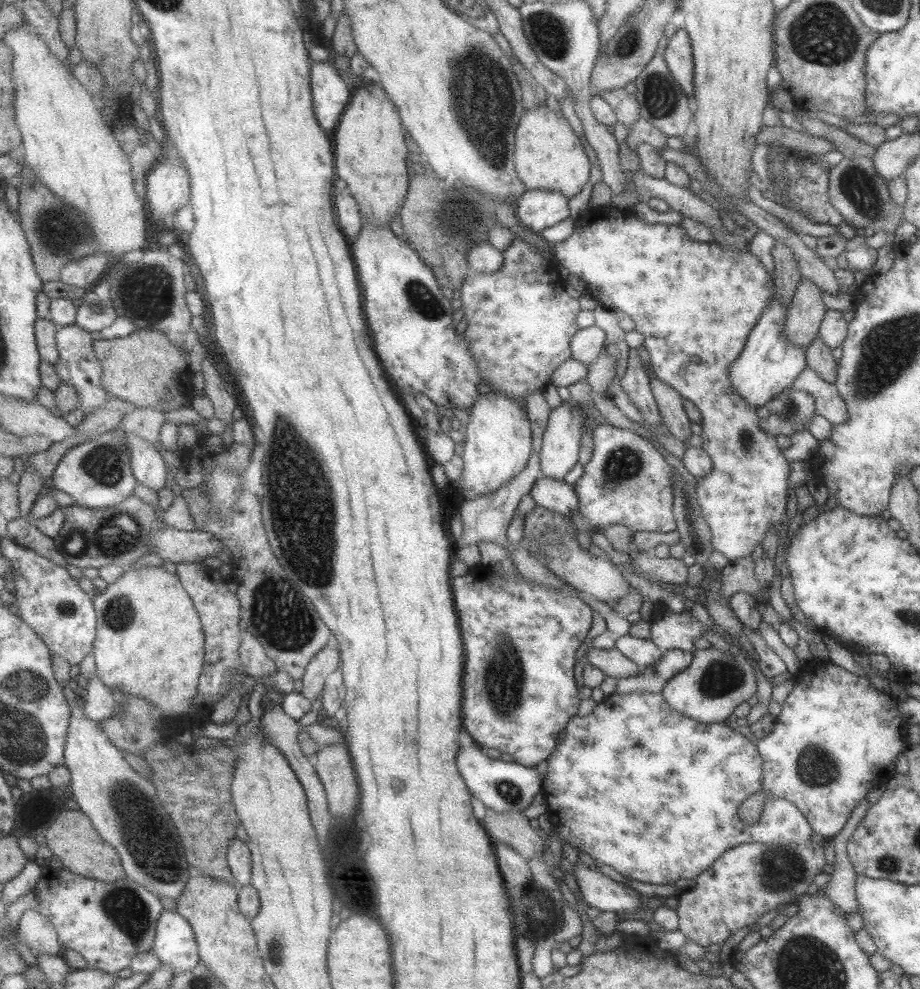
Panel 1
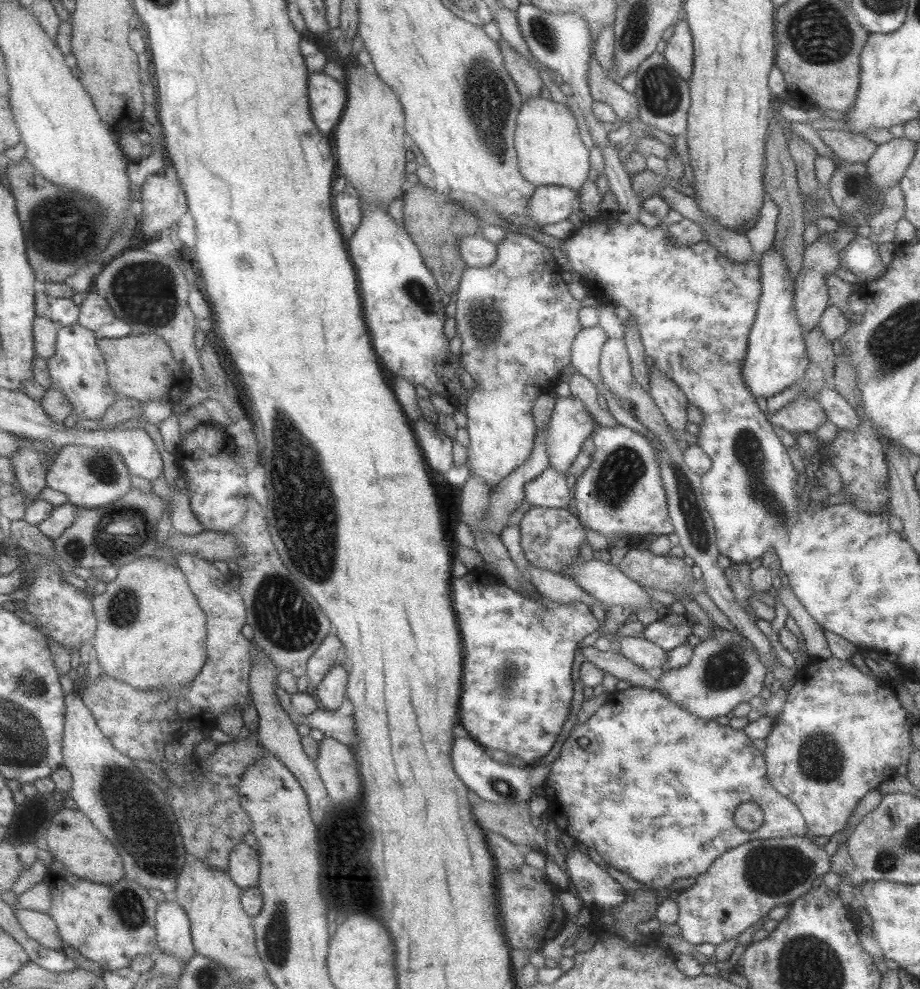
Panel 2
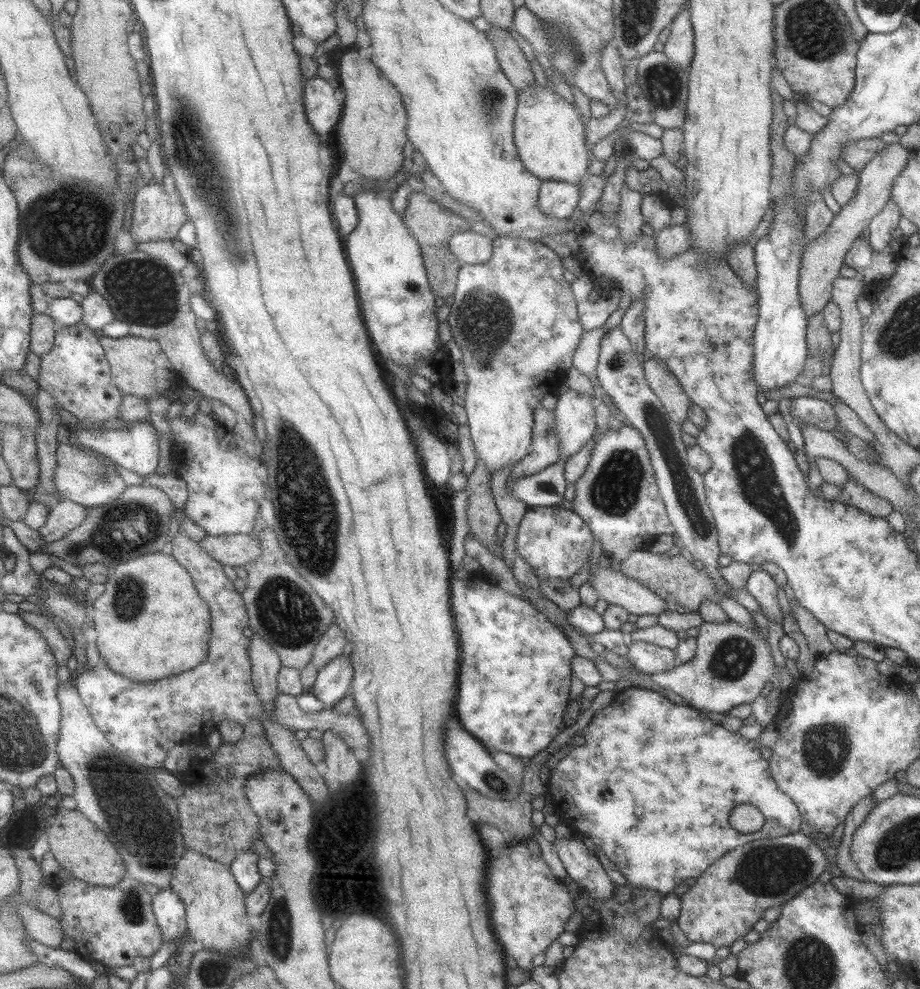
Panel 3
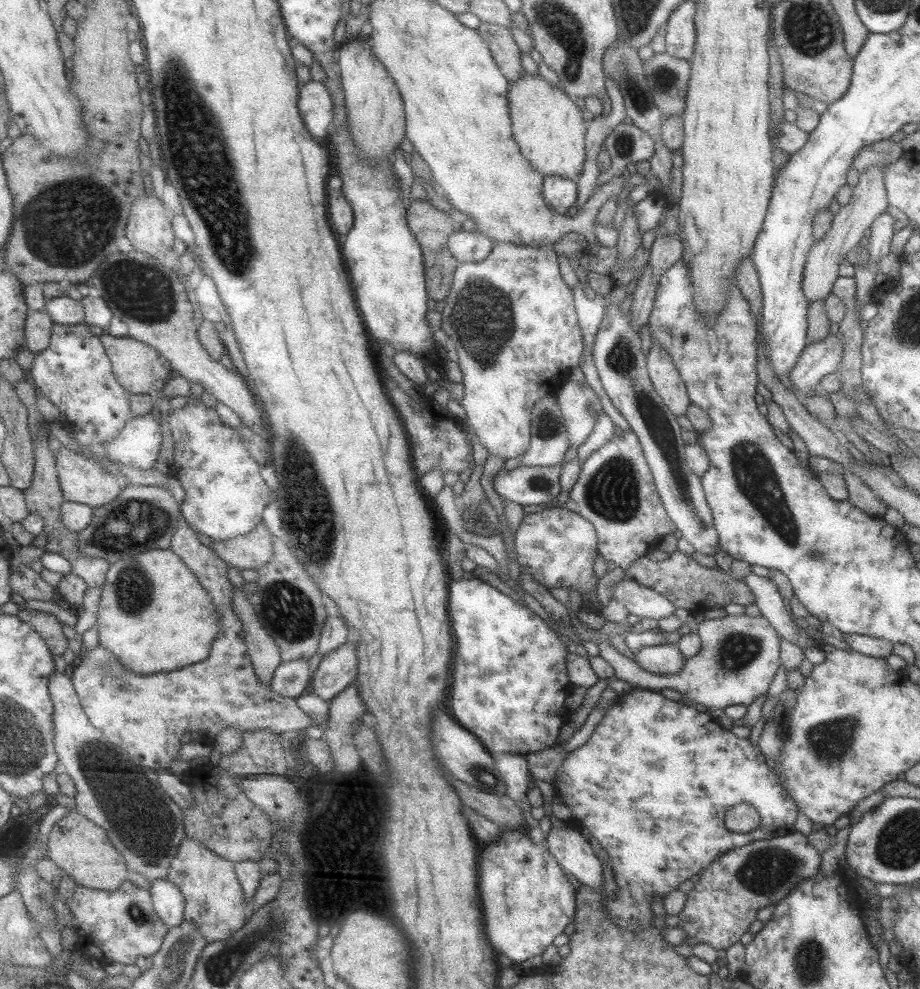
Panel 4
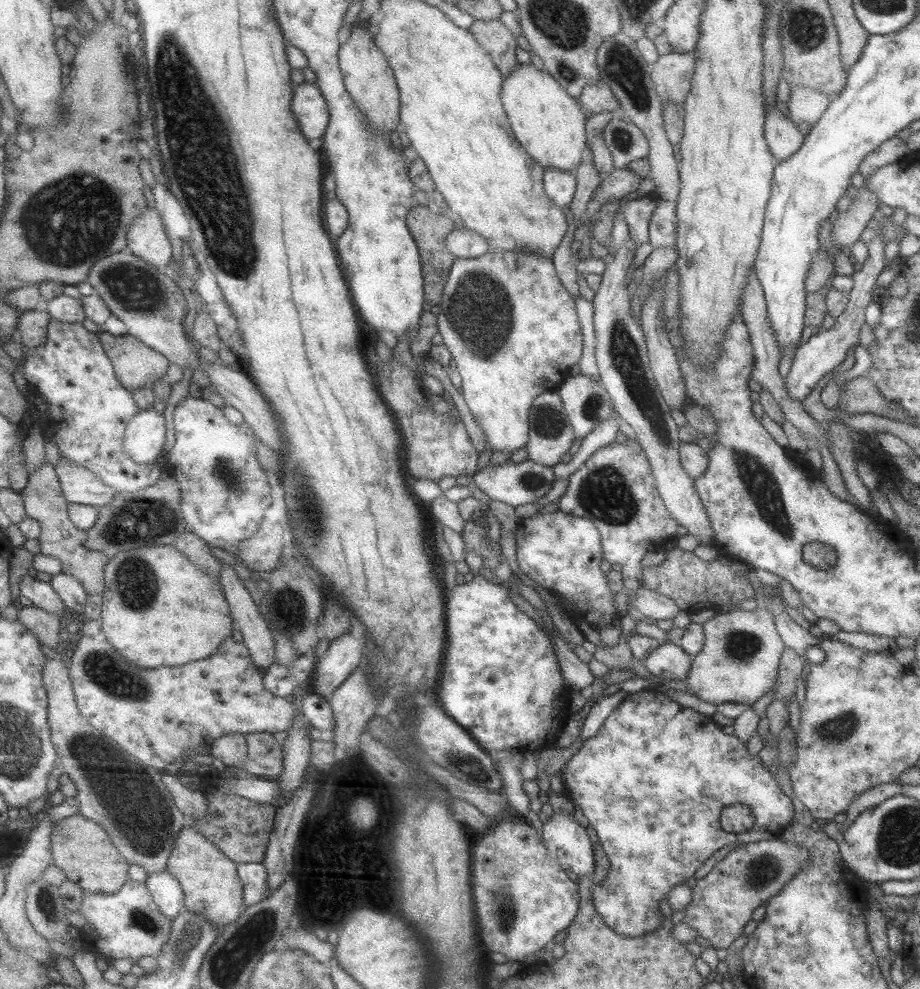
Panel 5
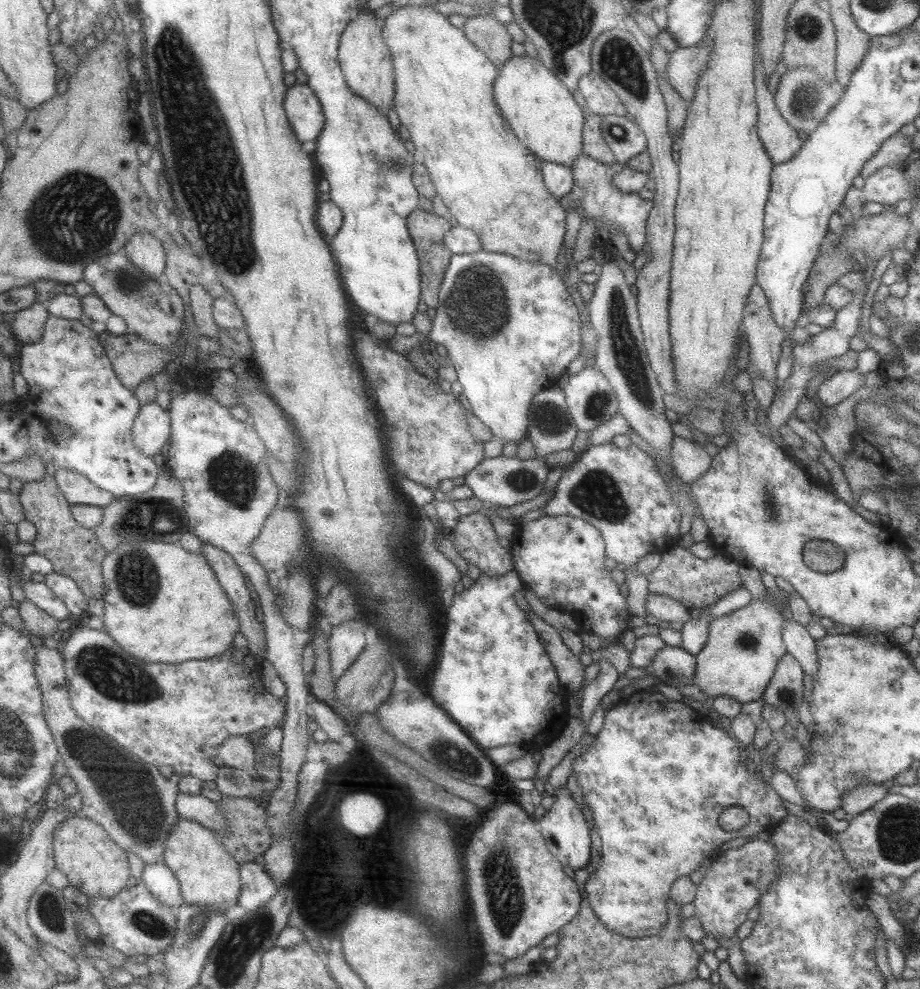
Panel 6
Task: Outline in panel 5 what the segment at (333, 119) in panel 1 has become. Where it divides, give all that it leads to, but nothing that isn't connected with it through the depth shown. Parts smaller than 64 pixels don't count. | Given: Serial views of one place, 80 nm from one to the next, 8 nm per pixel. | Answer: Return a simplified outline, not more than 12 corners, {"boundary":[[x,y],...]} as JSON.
{"boundary":[[313,83],[295,85],[290,110],[307,141],[322,138],[328,108]]}

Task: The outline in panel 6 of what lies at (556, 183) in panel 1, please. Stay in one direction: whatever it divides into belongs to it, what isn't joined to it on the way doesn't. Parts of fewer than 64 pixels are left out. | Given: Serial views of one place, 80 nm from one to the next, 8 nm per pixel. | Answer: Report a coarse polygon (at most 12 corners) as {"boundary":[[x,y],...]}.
{"boundary":[[538,57],[493,79],[513,135],[542,161],[582,154],[583,113]]}

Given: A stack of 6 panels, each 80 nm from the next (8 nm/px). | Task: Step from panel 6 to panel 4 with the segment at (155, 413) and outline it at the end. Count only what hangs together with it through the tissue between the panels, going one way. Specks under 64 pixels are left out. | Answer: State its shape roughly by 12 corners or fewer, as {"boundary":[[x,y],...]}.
{"boundary":[[149,412],[127,419],[106,444],[115,463],[149,470],[161,427]]}

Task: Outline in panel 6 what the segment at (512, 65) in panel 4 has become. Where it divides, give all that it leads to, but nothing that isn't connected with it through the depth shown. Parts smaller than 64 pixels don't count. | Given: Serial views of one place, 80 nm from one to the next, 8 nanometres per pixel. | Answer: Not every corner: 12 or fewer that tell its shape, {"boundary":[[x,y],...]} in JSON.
{"boundary":[[488,14],[466,17],[461,28],[497,68],[512,55],[511,37]]}

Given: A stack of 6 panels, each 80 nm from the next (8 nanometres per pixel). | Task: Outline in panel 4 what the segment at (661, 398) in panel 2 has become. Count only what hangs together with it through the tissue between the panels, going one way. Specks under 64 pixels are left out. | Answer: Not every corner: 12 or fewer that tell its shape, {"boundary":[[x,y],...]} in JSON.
{"boundary":[[657,343],[647,352],[651,386],[675,416],[691,404],[671,358]]}

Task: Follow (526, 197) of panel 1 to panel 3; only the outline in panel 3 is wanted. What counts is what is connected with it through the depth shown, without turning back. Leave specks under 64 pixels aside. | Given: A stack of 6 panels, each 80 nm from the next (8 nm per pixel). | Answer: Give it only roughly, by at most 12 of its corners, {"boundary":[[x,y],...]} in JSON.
{"boundary":[[542,180],[537,206],[549,218],[571,216],[580,185]]}

